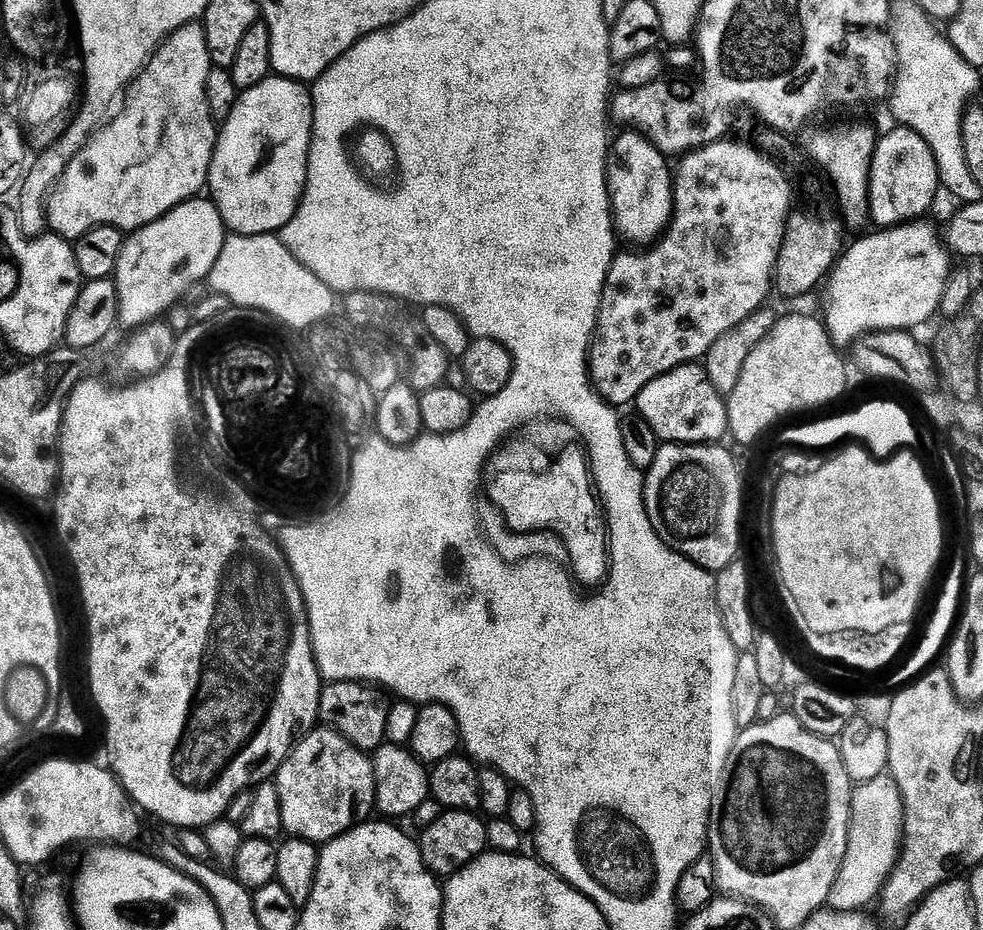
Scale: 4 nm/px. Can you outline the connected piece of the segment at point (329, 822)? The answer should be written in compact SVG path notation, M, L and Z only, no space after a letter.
M320 726L309 731L293 747L288 760L276 773L274 783L280 795L283 831L289 837L311 840L317 846L338 839L357 822L367 821L371 817L368 815L374 812L376 765L373 757L335 728Z

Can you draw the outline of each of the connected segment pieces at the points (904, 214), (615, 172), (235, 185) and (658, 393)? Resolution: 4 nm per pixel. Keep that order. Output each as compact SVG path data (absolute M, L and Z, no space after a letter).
M903 126L893 127L893 132L888 132L879 137L876 144L876 153L873 155L871 172L870 212L873 219L877 220L881 229L895 228L901 224L919 221L932 208L936 200L936 191L941 191L940 171L938 162L930 150L930 146L914 130Z
M631 130L615 137L608 157L608 200L612 203L614 227L632 244L659 241L672 222L674 172L664 153L659 152L645 136Z
M275 74L269 75L258 86L245 88L237 95L236 105L227 120L223 121L216 137L216 149L210 162L208 171L208 183L206 185L207 195L210 197L216 209L220 211L220 217L224 219L225 229L229 233L238 236L270 236L279 233L280 229L286 227L294 218L294 214L300 208L300 200L304 196L304 187L307 182L308 151L311 149L311 138L314 135L314 96L308 92L299 80L285 80L284 77Z
M700 362L684 364L654 378L654 382L640 391L640 397L634 404L640 407L637 408L639 415L650 422L656 435L664 442L715 445L730 432L725 397L708 377L707 367Z

